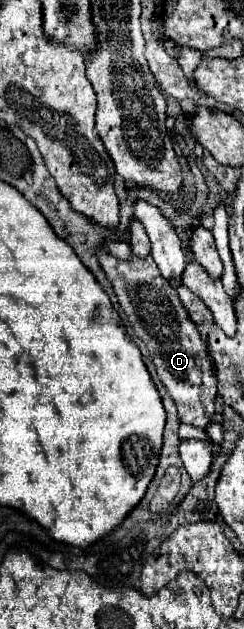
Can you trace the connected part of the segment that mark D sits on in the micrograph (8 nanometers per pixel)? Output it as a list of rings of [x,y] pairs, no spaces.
[[[99,248],[97,260],[117,294],[133,334],[147,346],[159,380],[175,400],[179,420],[197,428],[205,428],[215,414],[213,400],[217,394],[217,378],[197,324],[189,318],[189,312],[185,310],[177,290],[167,278],[161,276],[151,254],[145,258],[133,254],[131,260],[119,260],[117,256]]]

